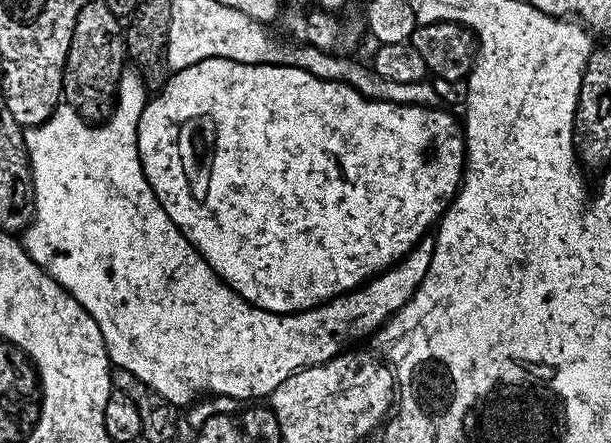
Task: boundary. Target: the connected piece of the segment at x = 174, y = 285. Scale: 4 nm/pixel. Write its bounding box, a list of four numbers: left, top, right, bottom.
[21,69,435,409]

